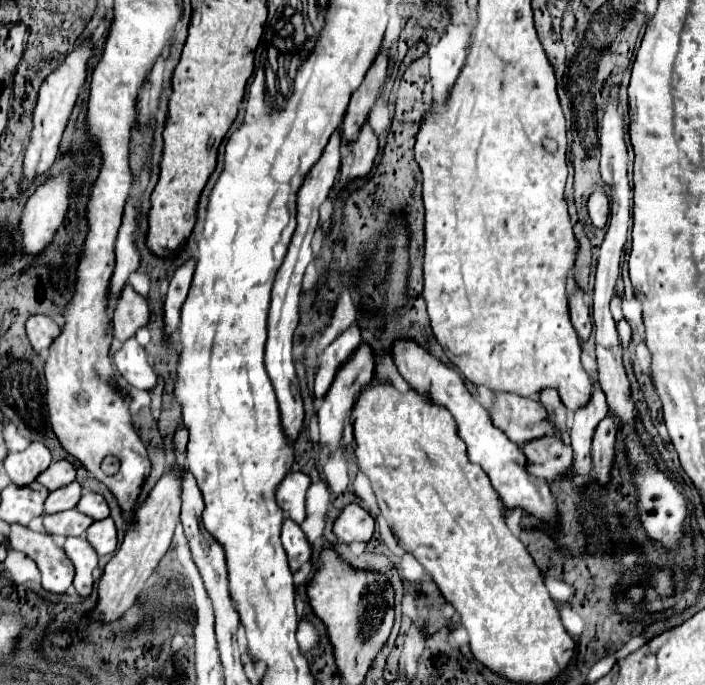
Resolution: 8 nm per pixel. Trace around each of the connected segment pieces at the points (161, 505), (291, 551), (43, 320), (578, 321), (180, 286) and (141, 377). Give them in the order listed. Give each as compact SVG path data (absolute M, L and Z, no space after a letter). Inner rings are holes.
M171 469L159 479L155 489L149 493L147 501L137 509L133 523L129 525L129 531L125 535L123 545L117 549L113 559L105 565L105 573L99 581L99 603L97 613L101 613L101 621L113 623L117 621L131 605L135 605L139 593L145 587L147 577L153 573L161 557L167 553L171 545L171 537L175 531L175 525L179 521L179 509L181 509L181 477L173 473Z
M287 519L283 523L283 529L281 529L281 543L283 543L283 549L287 553L287 561L289 561L289 567L291 571L297 571L303 563L307 563L311 559L311 543L307 541L307 537L303 535L301 527Z
M31 315L27 319L27 337L37 353L45 353L51 343L59 337L61 327L47 315Z
M575 289L575 293L571 295L571 323L577 331L577 335L581 337L581 341L587 341L589 335L591 335L591 329L593 329L593 323L591 323L591 311L589 311L589 305L585 303L585 293Z
M189 259L181 267L177 267L177 271L171 277L169 291L165 297L165 307L163 307L165 309L163 321L165 321L165 335L167 337L173 335L173 331L179 325L179 311L181 311L181 305L185 303L193 271L195 271L195 259Z
M135 337L125 341L123 347L115 351L113 363L125 383L129 383L131 387L151 391L157 385L157 375L147 361L145 349L135 341Z

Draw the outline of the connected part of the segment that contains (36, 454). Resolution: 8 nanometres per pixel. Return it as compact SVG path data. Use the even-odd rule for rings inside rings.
M31 443L21 453L9 453L5 471L15 485L29 485L51 465L51 453L43 443Z

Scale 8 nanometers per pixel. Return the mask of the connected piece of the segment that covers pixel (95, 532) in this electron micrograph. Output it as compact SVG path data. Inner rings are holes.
M111 517L95 521L87 529L87 541L93 545L97 555L111 555L117 549L117 537L115 537L115 523Z

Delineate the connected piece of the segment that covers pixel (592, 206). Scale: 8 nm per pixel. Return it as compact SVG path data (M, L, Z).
M597 189L591 197L589 197L589 217L593 221L595 227L603 229L607 219L609 219L609 211L611 211L611 201L609 201L609 195L603 191L603 189Z

